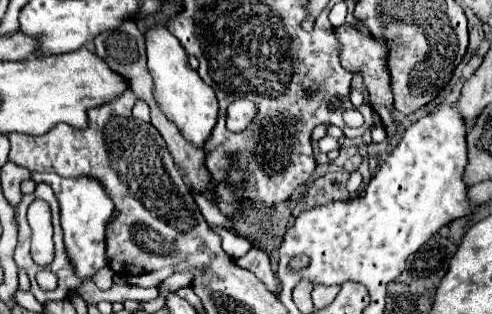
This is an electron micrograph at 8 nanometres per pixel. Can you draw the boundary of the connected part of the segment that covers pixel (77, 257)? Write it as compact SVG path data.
M31 173L35 183L47 183L59 201L61 227L65 233L67 257L73 263L75 275L89 281L101 267L105 267L105 227L113 215L113 201L95 179L63 179L53 173Z

